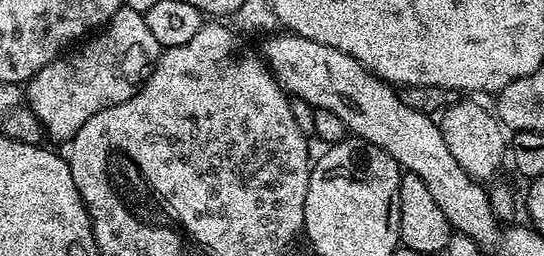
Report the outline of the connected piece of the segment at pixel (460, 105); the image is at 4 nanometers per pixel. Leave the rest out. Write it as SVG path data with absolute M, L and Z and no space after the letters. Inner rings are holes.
M456 99L452 105L448 105L442 110L437 124L450 153L453 154L453 159L457 159L457 163L470 177L480 183L487 183L495 177L493 175L502 167L503 161L505 165L505 158L509 153L509 141L499 118L488 106L486 109L485 106L475 102L478 100L467 100L471 101Z

